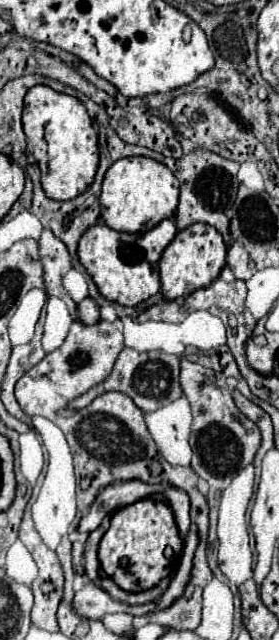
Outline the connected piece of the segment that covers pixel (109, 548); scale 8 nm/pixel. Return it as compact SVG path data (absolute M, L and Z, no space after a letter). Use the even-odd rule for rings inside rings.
M140 499L132 505L120 507L112 519L110 529L104 533L100 547L98 547L98 559L106 575L124 591L142 591L140 583L144 581L144 591L152 589L160 583L160 579L170 575L170 559L164 557L164 547L174 547L176 553L182 551L182 539L178 535L178 527L172 515L172 509L154 499ZM122 557L130 559L130 565L126 569L118 567L118 561Z

